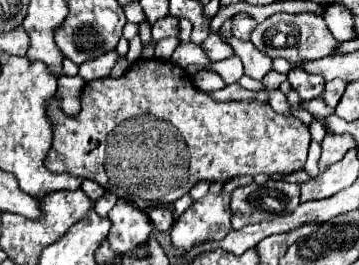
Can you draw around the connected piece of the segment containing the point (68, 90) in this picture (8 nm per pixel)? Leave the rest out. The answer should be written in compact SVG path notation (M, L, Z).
M61 76L59 78L59 96L61 96L61 108L65 114L79 112L79 94L81 94L83 84L85 82L79 76Z

